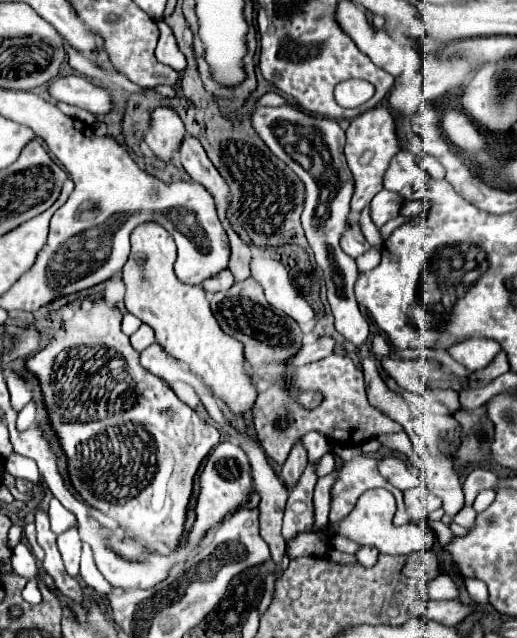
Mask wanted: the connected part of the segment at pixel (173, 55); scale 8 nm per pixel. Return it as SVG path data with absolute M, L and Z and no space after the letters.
M158 21L158 29L160 29L160 39L158 39L158 47L156 47L156 59L176 71L184 71L186 59L176 45L172 29L164 21Z

